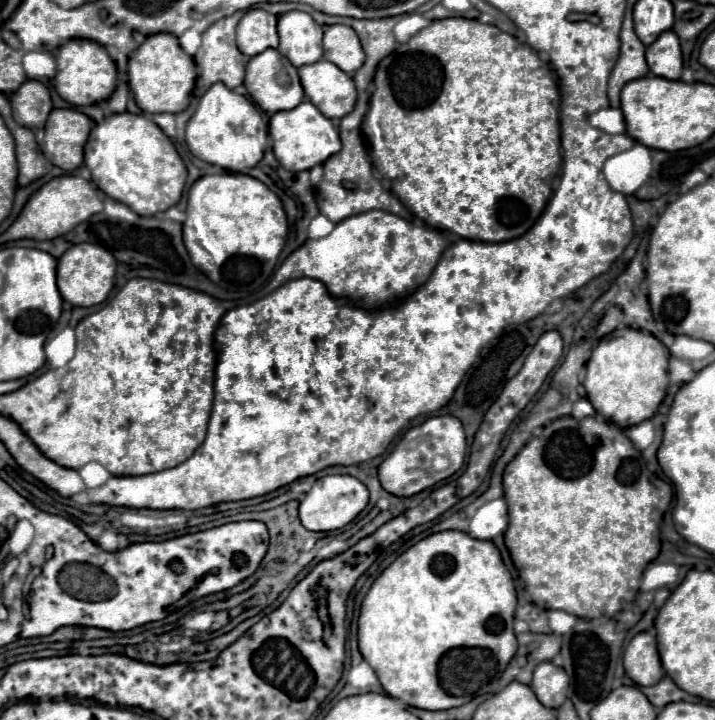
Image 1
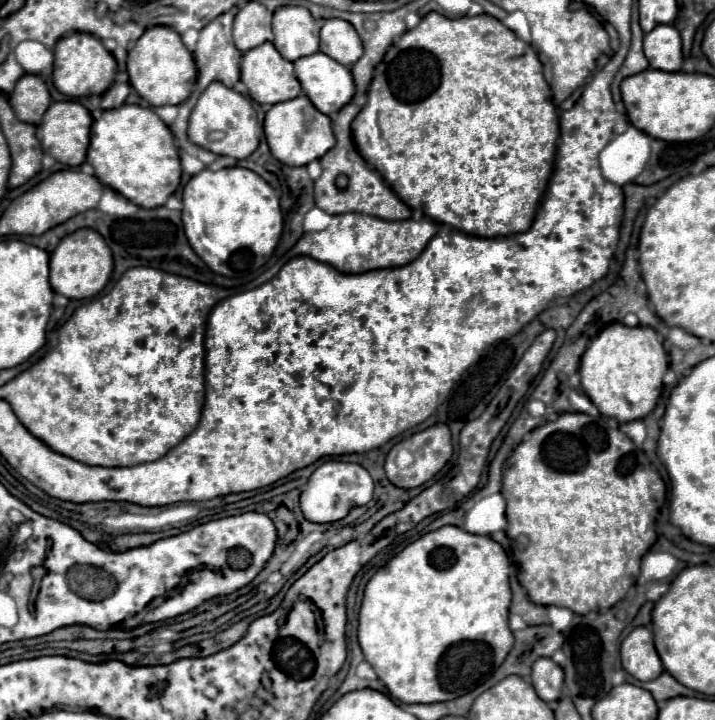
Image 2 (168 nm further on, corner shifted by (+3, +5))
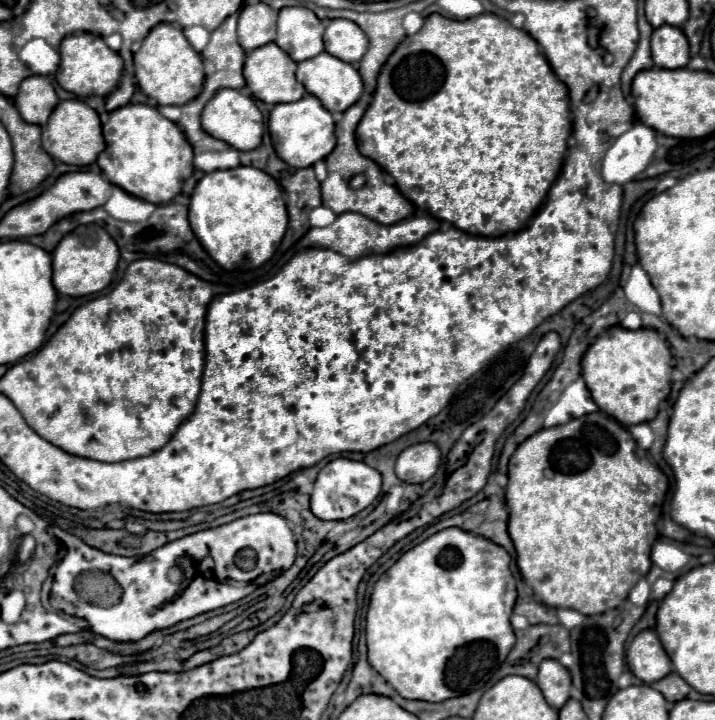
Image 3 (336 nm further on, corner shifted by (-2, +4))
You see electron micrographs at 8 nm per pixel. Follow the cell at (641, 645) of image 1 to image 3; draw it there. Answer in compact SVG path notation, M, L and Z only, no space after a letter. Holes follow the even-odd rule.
M642 630L626 650L628 668L636 678L652 684L672 672L672 662L654 630Z

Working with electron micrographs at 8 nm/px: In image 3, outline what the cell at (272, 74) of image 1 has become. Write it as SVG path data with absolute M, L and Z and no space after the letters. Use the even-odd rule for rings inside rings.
M274 42L260 46L248 54L246 64L244 64L244 78L246 78L246 84L252 92L252 96L266 104L296 102L306 94L304 84L300 84L296 80L296 62L284 50L280 50Z

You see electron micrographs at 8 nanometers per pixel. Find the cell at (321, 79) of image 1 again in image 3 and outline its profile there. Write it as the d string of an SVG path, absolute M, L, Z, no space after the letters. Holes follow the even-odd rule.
M322 52L322 54L314 56L312 60L300 62L296 78L302 80L308 94L316 96L324 104L324 108L328 108L330 112L344 112L354 102L358 102L358 98L362 94L362 78L360 78L358 70L352 64L342 62L340 58L336 58L328 52Z

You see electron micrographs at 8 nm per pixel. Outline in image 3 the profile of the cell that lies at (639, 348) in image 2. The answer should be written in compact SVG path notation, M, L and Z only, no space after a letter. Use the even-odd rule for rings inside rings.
M608 328L596 338L582 358L582 378L594 402L624 426L650 422L658 414L660 402L670 394L670 376L672 354L662 334L654 328Z

